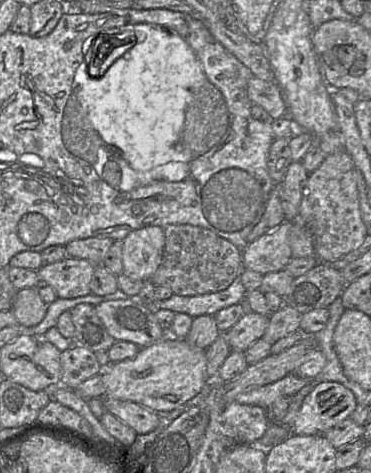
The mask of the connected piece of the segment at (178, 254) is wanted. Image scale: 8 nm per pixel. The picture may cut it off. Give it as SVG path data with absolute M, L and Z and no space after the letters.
M189 224L169 225L163 229L163 258L151 279L155 286L168 286L176 295L195 296L222 291L242 274L243 251L227 239L206 228Z

